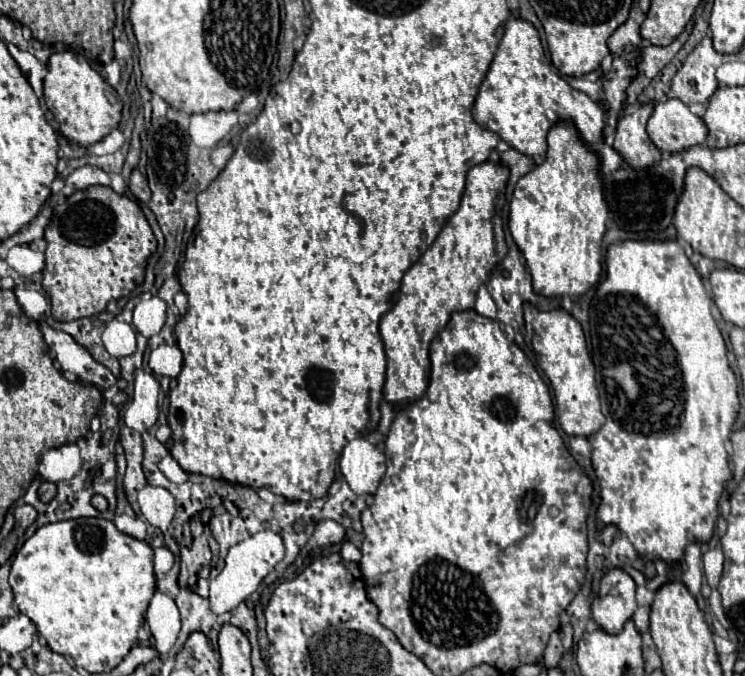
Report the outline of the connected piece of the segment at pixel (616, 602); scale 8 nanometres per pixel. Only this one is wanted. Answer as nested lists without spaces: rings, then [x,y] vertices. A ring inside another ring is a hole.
[[[621,568],[607,570],[601,578],[599,594],[591,604],[593,620],[609,634],[619,634],[635,610],[637,602],[633,578]]]

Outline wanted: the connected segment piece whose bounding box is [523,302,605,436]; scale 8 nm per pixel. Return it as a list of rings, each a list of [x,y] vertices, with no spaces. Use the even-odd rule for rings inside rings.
[[[529,302],[527,306],[523,306],[523,314],[525,314],[524,327],[527,332],[531,332],[537,362],[555,390],[555,414],[560,427],[569,436],[589,436],[597,432],[603,426],[605,418],[599,408],[595,368],[587,352],[581,324],[563,308],[541,312]]]

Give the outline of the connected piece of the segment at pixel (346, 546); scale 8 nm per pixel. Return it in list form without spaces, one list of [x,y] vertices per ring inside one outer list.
[[[343,542],[341,556],[343,556],[343,560],[347,560],[347,562],[359,562],[359,560],[361,560],[361,552],[359,552],[359,548],[353,546],[351,542]]]

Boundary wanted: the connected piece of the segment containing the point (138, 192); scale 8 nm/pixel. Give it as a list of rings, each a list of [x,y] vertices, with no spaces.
[[[135,168],[133,174],[131,174],[129,190],[131,190],[131,194],[133,194],[139,202],[143,202],[143,204],[147,204],[147,202],[151,200],[151,190],[149,190],[149,186],[147,186],[147,180],[141,176],[141,172],[139,172],[137,168]]]

